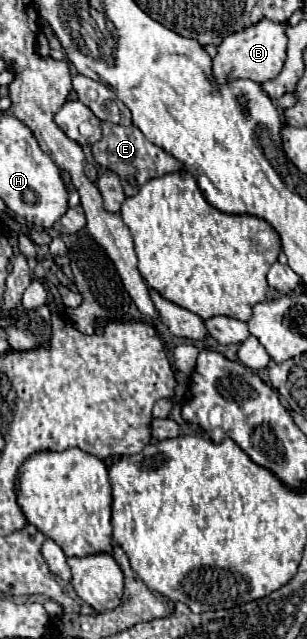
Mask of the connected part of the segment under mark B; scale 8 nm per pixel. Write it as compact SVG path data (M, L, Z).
M262 20L258 22L258 26L250 26L246 30L234 32L230 36L226 36L222 40L222 44L218 46L218 54L212 58L212 76L216 80L216 84L224 86L230 80L238 80L238 78L248 78L252 82L266 82L272 80L280 74L282 64L286 60L286 24L274 24L270 20Z

